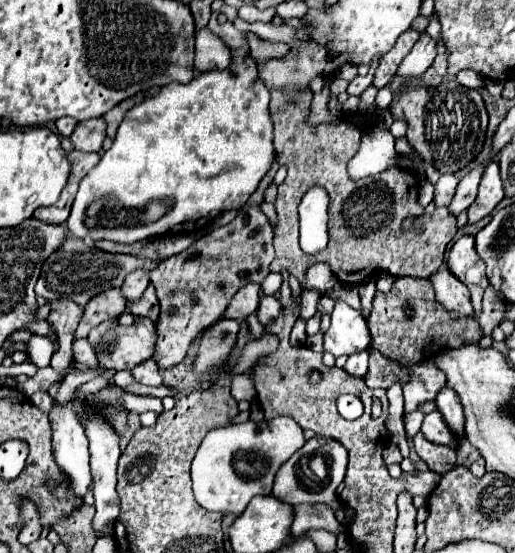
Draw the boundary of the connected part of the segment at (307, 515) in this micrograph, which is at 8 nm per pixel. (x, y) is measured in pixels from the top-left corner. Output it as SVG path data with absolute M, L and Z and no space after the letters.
M308 504L294 506L294 520L290 528L290 535L299 537L302 532L312 528L322 528L332 534L342 534L344 524L336 520L334 512L328 512L328 508L312 508Z

